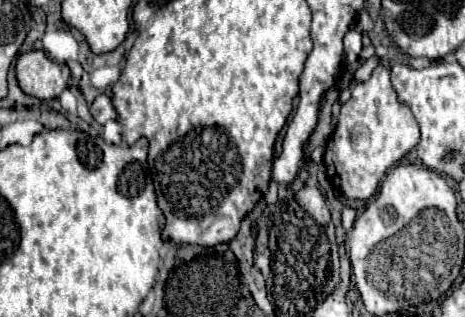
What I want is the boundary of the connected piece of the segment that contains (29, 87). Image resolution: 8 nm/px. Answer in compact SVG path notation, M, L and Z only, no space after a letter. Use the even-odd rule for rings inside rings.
M28 51L16 61L16 77L26 95L54 99L68 87L70 69L64 63L52 61L44 51Z

